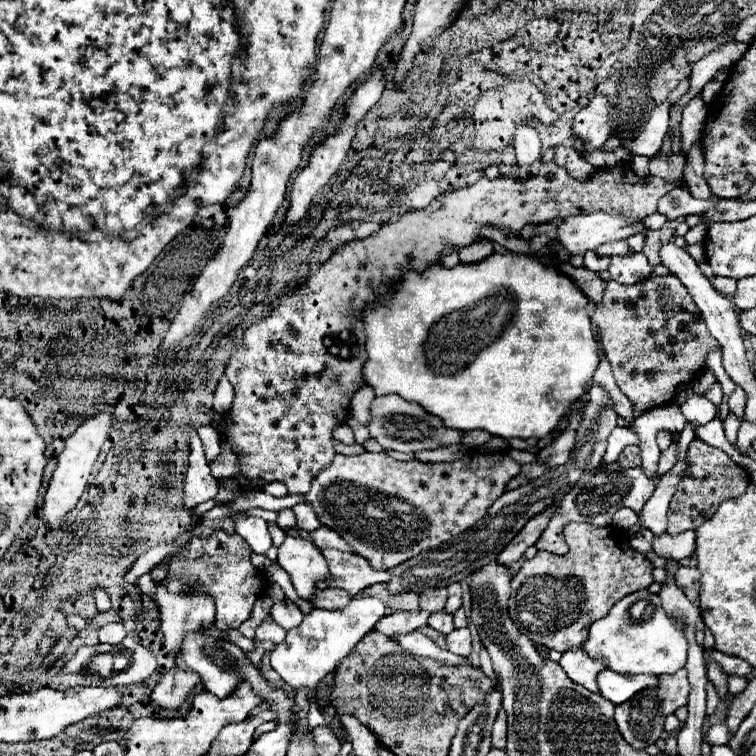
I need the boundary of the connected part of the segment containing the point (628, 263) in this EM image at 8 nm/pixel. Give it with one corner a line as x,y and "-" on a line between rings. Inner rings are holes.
628,252
622,256
612,256
610,258
610,276
612,280
620,284
636,284
642,282
644,278
652,276
652,266
648,264
646,256
642,252

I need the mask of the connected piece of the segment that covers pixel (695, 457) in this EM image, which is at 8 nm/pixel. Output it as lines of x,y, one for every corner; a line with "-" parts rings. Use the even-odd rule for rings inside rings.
694,440
688,446
688,476
678,484
676,494
672,496
670,510
668,510
668,534
680,534
686,530
696,530
704,520
712,518
716,508
728,500
738,498
746,492
750,484
750,476
746,470
736,466
728,454
720,448
708,446
702,440

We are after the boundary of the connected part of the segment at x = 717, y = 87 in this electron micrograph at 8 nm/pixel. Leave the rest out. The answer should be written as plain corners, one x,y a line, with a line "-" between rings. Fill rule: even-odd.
710,80
710,82
704,86
704,90
702,90
702,98
708,100
708,102
712,102
712,100
720,94
720,90
722,90
722,84
716,82
716,80

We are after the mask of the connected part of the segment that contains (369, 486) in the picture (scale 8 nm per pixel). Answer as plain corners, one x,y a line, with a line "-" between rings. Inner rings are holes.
494,450
484,454
470,452
470,456
464,454
454,462
432,462
432,464
420,462
416,458
410,462
392,460
384,452
378,454
364,452
360,456
336,454
334,460
314,476
312,488
304,496
304,500
312,504
322,526
336,530
352,546
352,552
366,558
372,568
388,570
472,528
488,512
494,500
506,492
506,484
520,474
520,468
522,464
512,460
506,450
498,452

